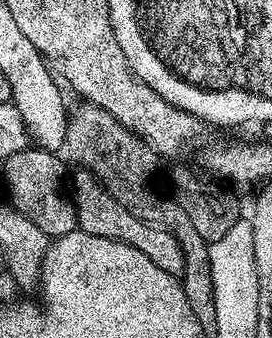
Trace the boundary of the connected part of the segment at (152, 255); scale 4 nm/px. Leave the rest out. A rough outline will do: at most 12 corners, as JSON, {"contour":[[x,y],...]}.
{"contour":[[88,170],[72,185],[78,229],[144,251],[181,278],[176,239],[136,219]]}

